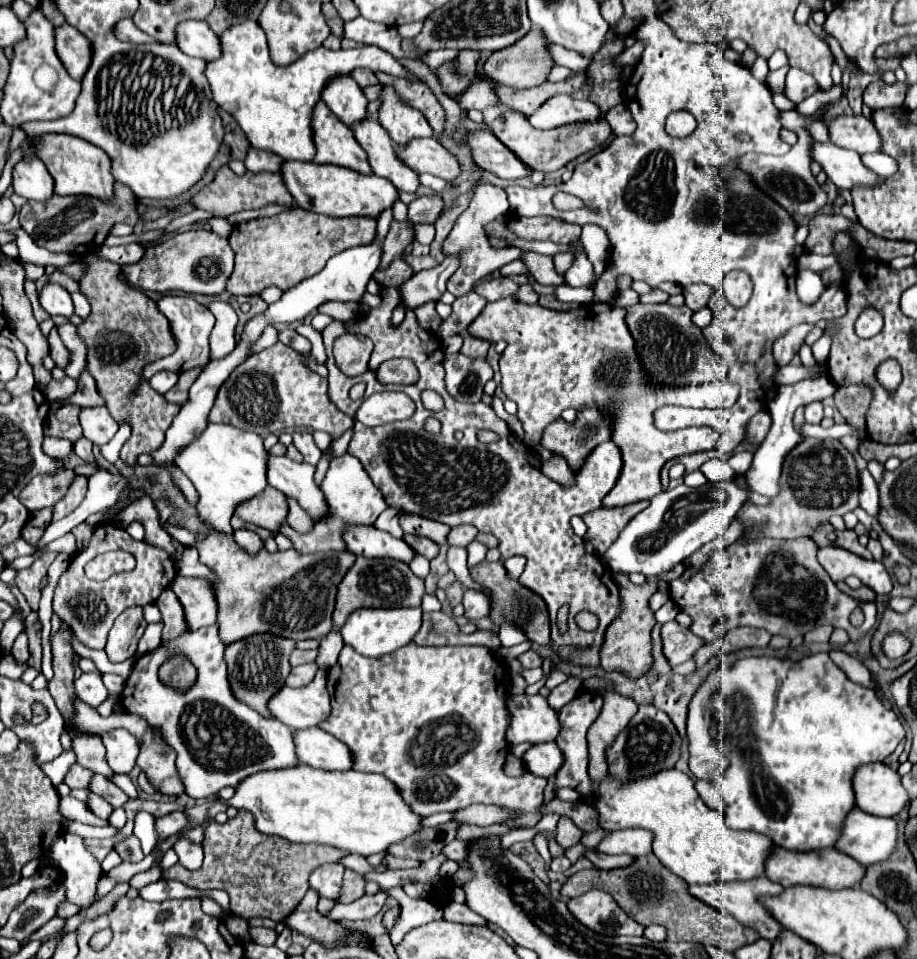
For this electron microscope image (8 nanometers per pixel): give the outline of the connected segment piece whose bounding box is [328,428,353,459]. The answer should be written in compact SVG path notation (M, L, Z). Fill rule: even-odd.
M348 429L337 441L332 441L331 445L328 447L331 451L332 459L339 457L347 452L348 444L352 438L353 430Z

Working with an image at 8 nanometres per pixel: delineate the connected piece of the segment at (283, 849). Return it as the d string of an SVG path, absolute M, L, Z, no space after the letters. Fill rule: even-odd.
M239 811L235 819L219 825L211 821L205 829L205 861L199 871L183 869L175 865L163 873L163 881L175 879L193 889L223 889L231 897L231 911L241 917L269 917L283 921L301 903L307 887L309 873L325 861L339 861L347 855L341 849L323 845L301 845L285 841L283 837L269 837L257 833L253 827L253 815Z

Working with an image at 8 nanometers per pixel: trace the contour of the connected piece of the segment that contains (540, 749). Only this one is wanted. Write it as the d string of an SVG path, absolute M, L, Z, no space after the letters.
M541 743L541 745L533 745L523 755L523 761L525 761L525 767L529 773L547 779L547 777L555 775L557 769L561 769L563 753L557 747L557 743Z

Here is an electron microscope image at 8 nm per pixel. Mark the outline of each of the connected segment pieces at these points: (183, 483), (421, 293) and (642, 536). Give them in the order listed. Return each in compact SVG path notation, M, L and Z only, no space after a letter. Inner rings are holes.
M173 469L173 479L175 479L175 483L181 487L181 491L187 495L187 499L191 501L191 499L195 499L195 503L198 503L199 497L197 497L197 491L195 491L195 487L193 487L193 483L179 469Z
M445 257L445 261L433 269L423 269L419 273L413 273L405 285L399 287L401 293L401 305L393 311L393 325L399 325L405 317L405 309L415 309L419 305L425 305L429 301L439 301L441 293L447 291L447 281L459 267L457 257Z
M733 481L705 483L697 489L687 485L667 489L653 497L651 505L629 521L601 561L611 571L643 573L645 577L665 575L675 565L689 559L707 541L723 535L747 499L747 491L737 487Z

